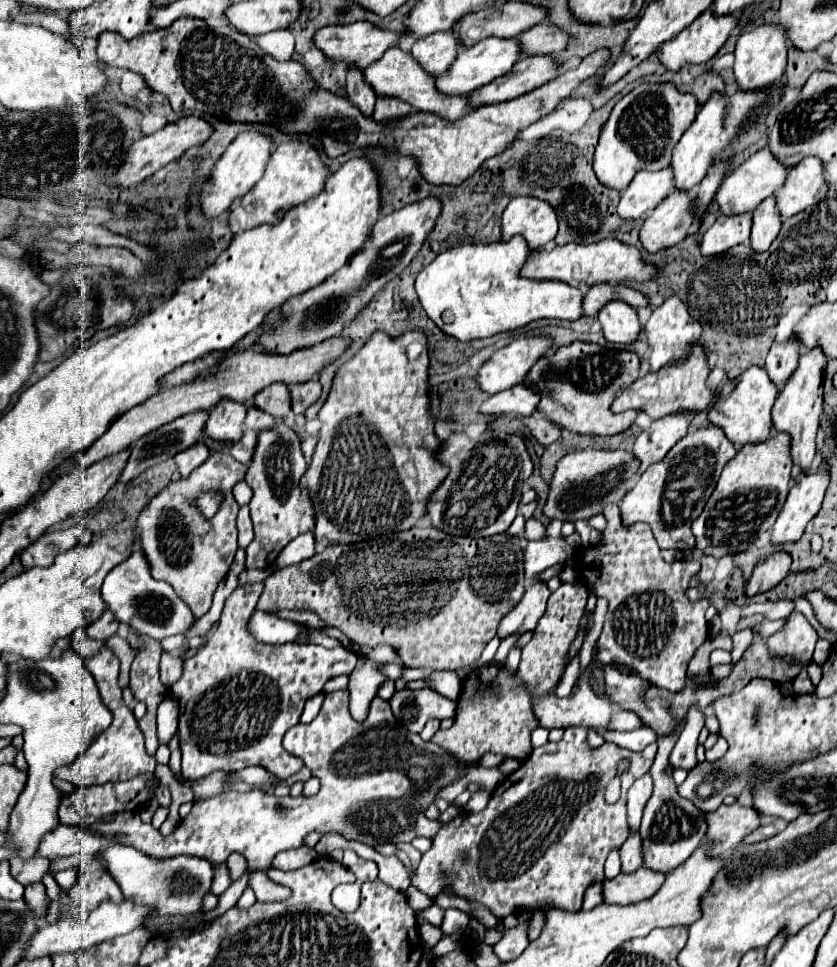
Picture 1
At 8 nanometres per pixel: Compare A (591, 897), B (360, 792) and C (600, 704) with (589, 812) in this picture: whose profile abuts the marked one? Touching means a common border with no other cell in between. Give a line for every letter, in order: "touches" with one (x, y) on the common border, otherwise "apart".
A: touches (593, 883)
B: touches (436, 832)
C: touches (577, 726)

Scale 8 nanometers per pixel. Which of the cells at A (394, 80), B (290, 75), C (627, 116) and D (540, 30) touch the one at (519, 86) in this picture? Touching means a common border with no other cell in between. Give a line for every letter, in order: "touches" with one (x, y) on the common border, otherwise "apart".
A: touches (467, 103)
B: touches (520, 95)
C: apart
D: touches (536, 54)

